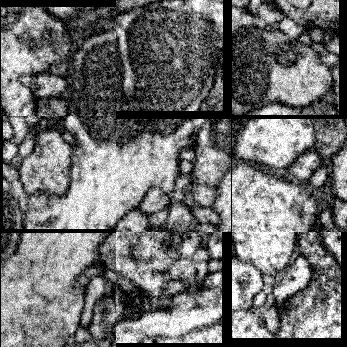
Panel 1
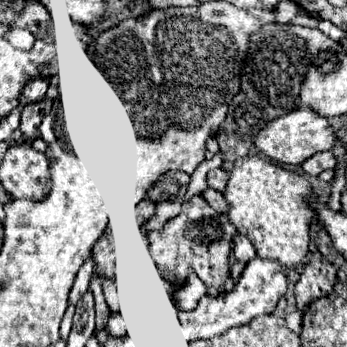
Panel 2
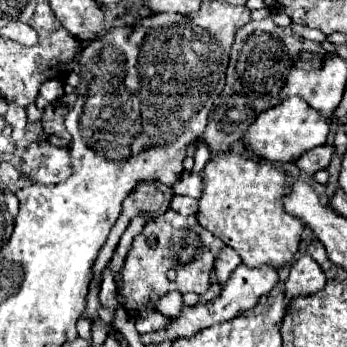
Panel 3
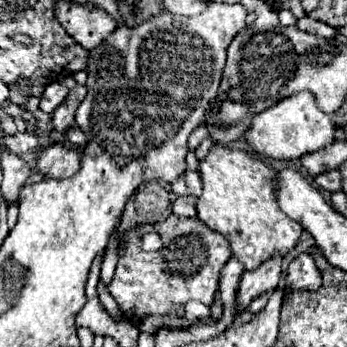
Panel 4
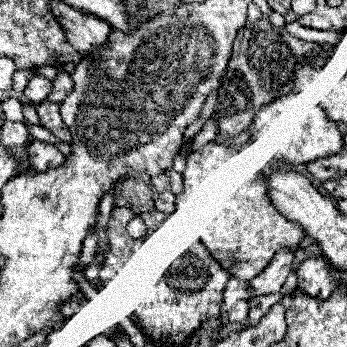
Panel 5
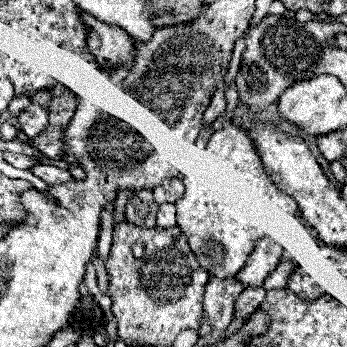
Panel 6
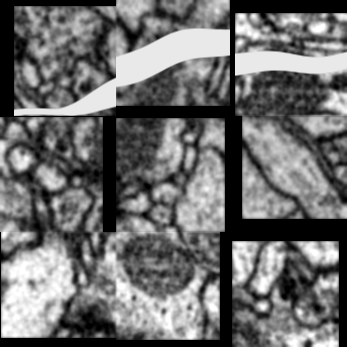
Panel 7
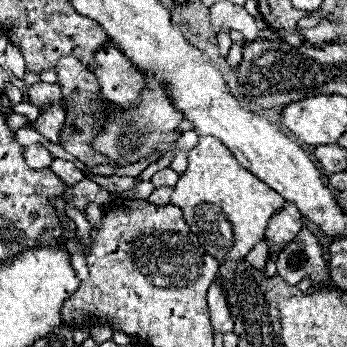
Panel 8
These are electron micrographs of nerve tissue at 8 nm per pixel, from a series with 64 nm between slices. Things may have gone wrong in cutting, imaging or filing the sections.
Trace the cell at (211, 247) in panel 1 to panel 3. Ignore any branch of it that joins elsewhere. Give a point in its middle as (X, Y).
(228, 260)

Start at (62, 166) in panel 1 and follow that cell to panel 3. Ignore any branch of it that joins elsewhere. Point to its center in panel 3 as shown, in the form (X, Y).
(44, 163)

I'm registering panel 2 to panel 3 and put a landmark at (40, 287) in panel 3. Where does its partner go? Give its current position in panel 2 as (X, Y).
(27, 291)

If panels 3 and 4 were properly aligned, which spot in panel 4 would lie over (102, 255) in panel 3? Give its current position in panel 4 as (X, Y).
(100, 258)

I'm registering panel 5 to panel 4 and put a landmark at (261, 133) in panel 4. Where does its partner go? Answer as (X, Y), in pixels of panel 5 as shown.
(256, 132)

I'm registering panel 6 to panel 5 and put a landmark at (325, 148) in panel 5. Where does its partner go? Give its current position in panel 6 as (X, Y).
(335, 123)

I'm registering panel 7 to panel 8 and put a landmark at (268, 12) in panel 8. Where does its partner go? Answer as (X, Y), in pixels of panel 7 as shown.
(271, 18)

